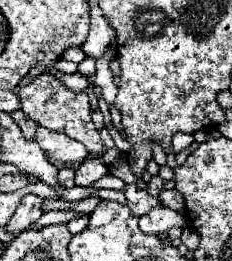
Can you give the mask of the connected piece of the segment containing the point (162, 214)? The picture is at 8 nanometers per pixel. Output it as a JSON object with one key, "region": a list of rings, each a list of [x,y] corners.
{"region":[[[157,205],[155,209],[151,209],[147,215],[143,215],[139,219],[139,229],[147,235],[163,235],[175,225],[185,227],[185,219],[181,213],[165,207],[165,205]]]}

